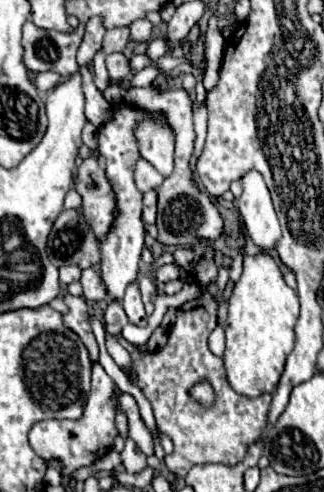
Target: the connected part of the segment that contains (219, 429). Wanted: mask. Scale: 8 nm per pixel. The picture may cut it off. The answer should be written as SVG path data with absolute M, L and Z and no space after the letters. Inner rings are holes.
M211 282L201 288L197 298L185 302L177 310L177 320L169 328L167 344L161 350L131 354L133 370L137 372L135 384L151 402L159 430L175 444L173 454L165 456L165 464L177 476L185 476L195 464L239 464L247 446L263 438L267 430L265 418L271 394L261 394L257 398L237 394L227 382L223 358L213 356L207 348L207 338L217 326L217 308L217 282ZM203 378L207 378L217 392L217 400L211 408L203 408L187 394L187 388Z

